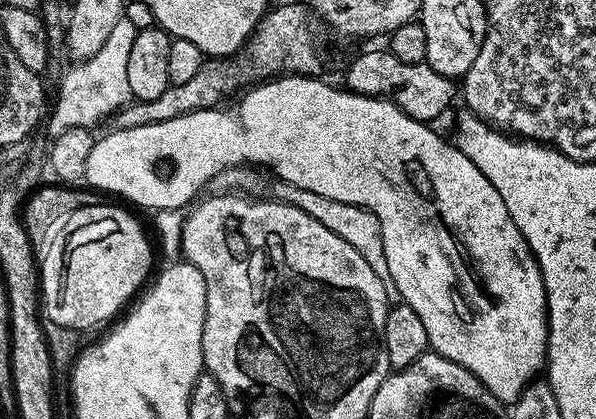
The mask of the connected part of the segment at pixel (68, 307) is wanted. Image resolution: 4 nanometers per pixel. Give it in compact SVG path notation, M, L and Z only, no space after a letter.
M109 204L80 208L72 220L61 223L59 230L62 231L51 240L46 255L40 258L40 306L45 313L46 310L50 313L49 321L53 325L63 326L68 332L90 330L108 321L130 297L133 299L143 289L142 281L151 277L150 242L141 224L126 210Z

